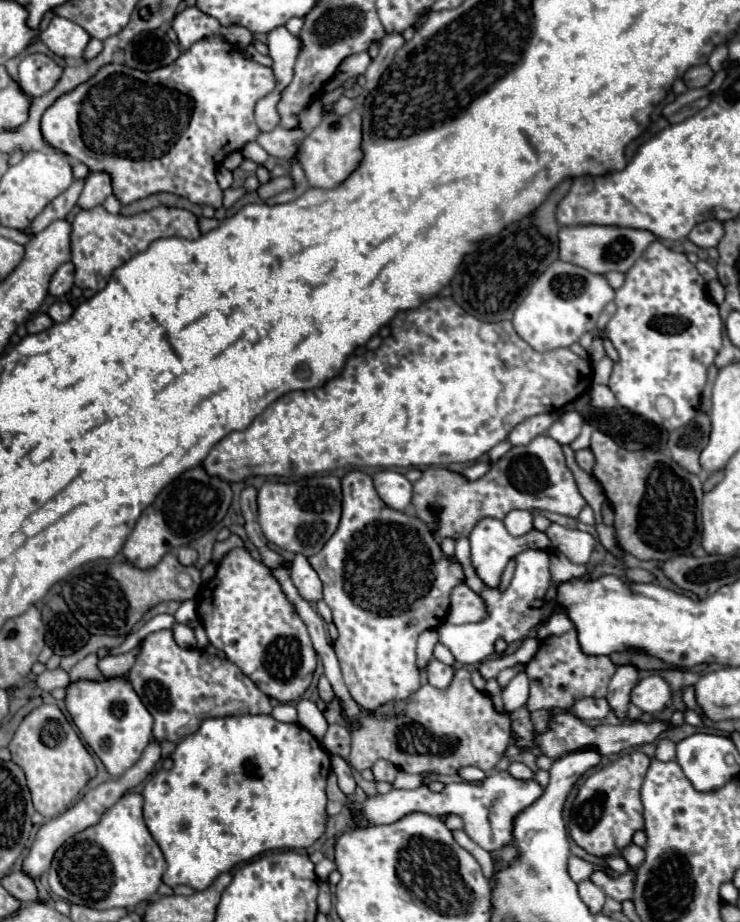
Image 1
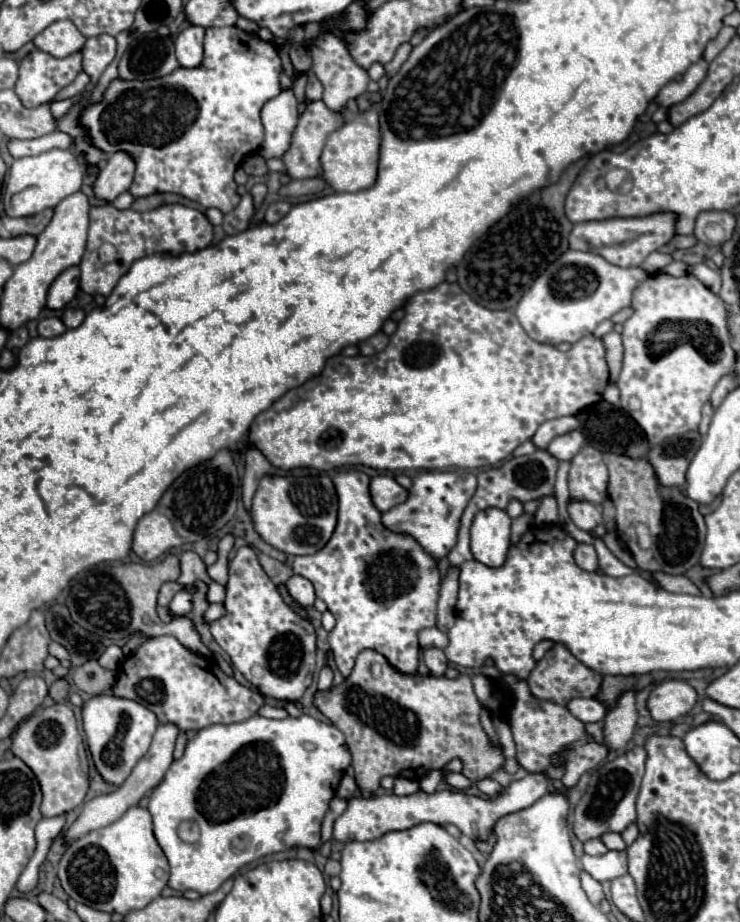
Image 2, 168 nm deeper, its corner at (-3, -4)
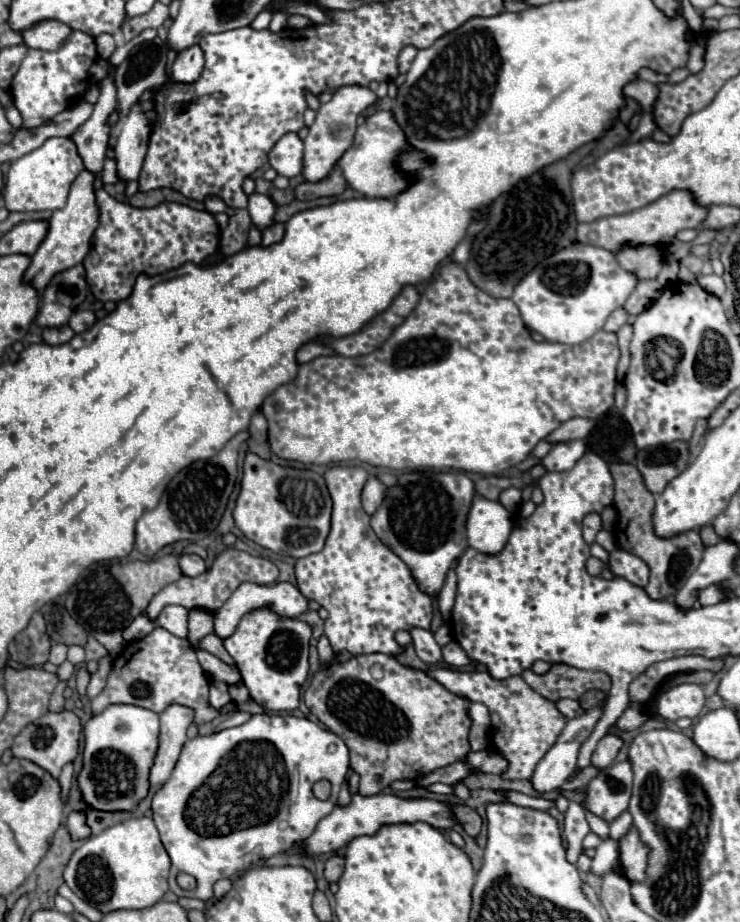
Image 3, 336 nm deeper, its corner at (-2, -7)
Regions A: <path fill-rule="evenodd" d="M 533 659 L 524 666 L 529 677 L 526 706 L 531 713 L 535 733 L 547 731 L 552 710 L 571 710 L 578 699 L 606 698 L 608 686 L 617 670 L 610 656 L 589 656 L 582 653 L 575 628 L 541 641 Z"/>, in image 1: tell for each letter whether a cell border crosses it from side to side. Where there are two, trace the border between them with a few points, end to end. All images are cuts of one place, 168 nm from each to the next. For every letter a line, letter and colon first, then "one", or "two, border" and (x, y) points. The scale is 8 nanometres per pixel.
A: one

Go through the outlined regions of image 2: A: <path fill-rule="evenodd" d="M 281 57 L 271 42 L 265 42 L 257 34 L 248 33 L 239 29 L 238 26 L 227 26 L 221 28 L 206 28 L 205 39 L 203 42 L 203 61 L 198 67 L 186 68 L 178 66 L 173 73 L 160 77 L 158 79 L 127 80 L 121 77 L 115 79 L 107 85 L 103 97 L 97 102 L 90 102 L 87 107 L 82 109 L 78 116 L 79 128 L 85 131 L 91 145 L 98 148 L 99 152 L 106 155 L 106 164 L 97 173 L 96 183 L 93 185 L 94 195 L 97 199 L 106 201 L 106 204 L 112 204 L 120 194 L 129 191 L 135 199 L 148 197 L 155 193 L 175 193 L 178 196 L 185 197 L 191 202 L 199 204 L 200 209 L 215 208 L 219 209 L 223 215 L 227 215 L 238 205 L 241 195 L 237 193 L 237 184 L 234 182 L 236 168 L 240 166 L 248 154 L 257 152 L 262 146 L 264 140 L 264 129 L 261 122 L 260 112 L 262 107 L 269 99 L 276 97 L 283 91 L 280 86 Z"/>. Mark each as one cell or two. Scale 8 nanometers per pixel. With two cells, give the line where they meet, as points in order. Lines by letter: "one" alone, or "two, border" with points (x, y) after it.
A: two, border (106, 155), (123, 151), (134, 163), (134, 173), (128, 190)

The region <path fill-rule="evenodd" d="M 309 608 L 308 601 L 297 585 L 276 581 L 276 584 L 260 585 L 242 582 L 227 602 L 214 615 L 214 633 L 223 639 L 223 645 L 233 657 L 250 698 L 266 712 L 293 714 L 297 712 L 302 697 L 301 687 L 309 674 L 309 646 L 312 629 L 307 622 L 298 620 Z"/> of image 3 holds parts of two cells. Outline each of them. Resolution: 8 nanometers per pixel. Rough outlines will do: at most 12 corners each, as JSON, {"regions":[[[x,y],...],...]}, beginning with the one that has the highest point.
{"regions":[[[242,582],[214,615],[214,633],[229,638],[248,612],[269,608],[298,618],[308,601],[297,585]],[[269,608],[223,639],[250,698],[293,714],[312,629]]]}

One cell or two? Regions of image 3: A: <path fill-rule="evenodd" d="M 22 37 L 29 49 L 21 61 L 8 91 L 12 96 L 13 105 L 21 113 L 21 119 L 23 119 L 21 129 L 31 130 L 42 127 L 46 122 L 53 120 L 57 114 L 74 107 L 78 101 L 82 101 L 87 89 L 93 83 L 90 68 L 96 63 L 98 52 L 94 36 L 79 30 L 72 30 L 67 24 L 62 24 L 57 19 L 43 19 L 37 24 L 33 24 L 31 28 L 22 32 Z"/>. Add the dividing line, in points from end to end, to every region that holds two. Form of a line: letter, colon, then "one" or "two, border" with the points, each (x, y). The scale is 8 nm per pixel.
A: two, border (72, 31), (56, 49), (29, 48)

